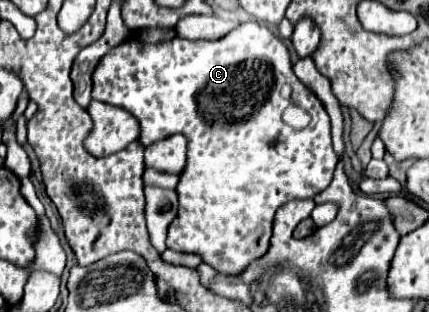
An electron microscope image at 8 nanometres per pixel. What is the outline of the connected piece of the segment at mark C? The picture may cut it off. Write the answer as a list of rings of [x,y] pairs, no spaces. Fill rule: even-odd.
[[[243,23],[243,25],[235,27],[233,31],[229,31],[227,35],[213,39],[213,41],[209,41],[209,39],[191,41],[191,39],[183,39],[179,35],[175,35],[169,41],[161,41],[161,43],[143,43],[135,37],[127,39],[121,45],[113,47],[97,65],[97,69],[93,73],[93,99],[115,105],[115,107],[123,107],[125,111],[129,111],[141,125],[139,143],[143,147],[149,147],[157,139],[169,137],[171,133],[183,133],[187,137],[187,165],[181,171],[179,183],[175,189],[179,195],[179,207],[177,207],[177,217],[171,221],[169,231],[167,231],[167,247],[173,251],[201,255],[203,263],[207,263],[209,267],[213,267],[215,271],[219,271],[225,277],[237,277],[237,275],[245,273],[247,267],[255,259],[265,255],[265,251],[269,247],[269,239],[271,239],[273,217],[281,205],[285,205],[293,199],[313,199],[317,193],[327,189],[333,179],[337,157],[331,147],[329,115],[325,113],[319,99],[315,99],[315,95],[311,91],[307,91],[307,87],[303,87],[303,83],[299,83],[299,79],[295,79],[287,47],[261,23]],[[290,105],[297,105],[303,111],[307,109],[305,113],[309,114],[311,120],[305,127],[299,128],[299,123],[291,123],[291,115],[289,115],[289,111],[285,111]]]

